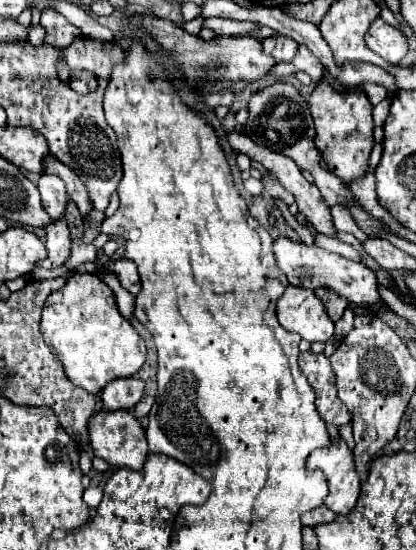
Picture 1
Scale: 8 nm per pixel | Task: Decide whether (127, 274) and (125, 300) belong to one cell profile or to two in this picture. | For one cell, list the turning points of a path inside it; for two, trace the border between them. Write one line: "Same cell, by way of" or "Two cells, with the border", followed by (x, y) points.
Two cells, with the border (111, 269), (114, 271), (114, 274), (118, 277), (118, 280), (120, 281), (122, 288), (128, 290), (130, 294), (135, 295)

